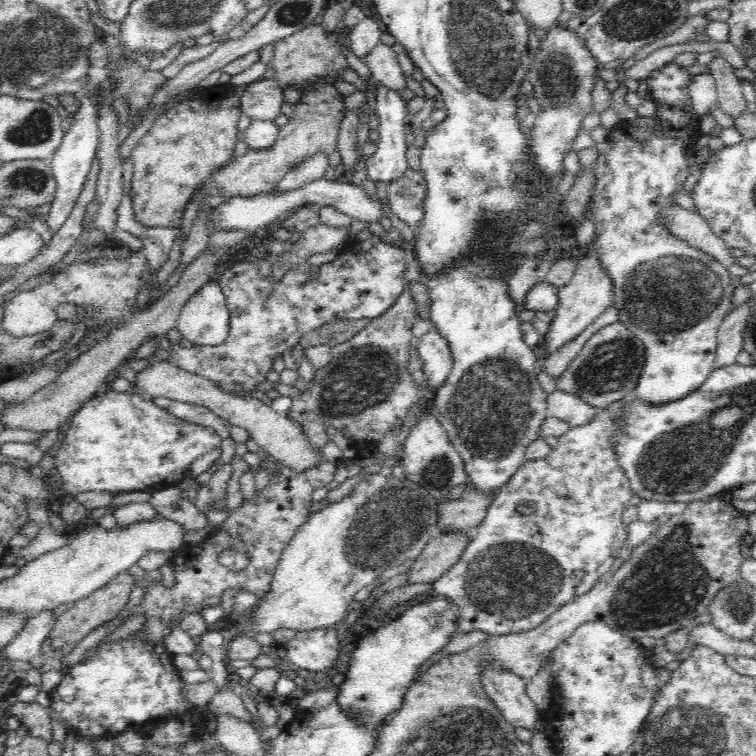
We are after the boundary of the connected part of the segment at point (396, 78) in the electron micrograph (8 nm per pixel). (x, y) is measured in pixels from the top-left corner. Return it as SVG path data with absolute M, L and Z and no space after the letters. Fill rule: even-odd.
M378 42L365 58L371 70L372 80L381 82L390 90L402 92L406 88L406 77L398 63L397 54L388 44Z

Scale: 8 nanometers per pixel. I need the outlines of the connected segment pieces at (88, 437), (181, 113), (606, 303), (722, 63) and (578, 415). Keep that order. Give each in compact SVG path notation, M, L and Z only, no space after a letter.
M108 387L100 390L93 398L73 414L64 430L64 440L55 458L62 481L60 493L70 495L81 492L130 492L161 491L189 478L189 466L202 454L218 448L223 438L212 428L190 424L176 418L170 412L160 409L153 400L144 399L129 391L118 392Z
M231 84L214 85L213 87L199 88L198 98L187 99L176 103L172 108L156 117L150 130L142 136L134 149L131 159L133 161L132 208L135 219L147 227L174 227L180 228L182 214L186 205L191 202L195 189L206 178L212 176L228 163L235 151L235 144L241 138L238 124L241 116L241 96L245 85L235 87Z
M586 252L579 260L579 266L576 273L570 279L568 284L558 289L558 304L555 306L554 318L550 323L548 332L545 334L537 351L541 360L545 360L551 354L554 354L558 348L574 340L585 328L588 328L600 314L606 312L611 306L614 298L614 285L611 278L602 269L602 263L596 253Z
M720 52L708 66L716 80L720 110L734 119L738 118L744 110L747 110L747 102L742 95L741 79L736 76L735 68L724 59Z
M556 390L548 396L547 416L558 417L567 422L571 429L592 422L599 411L597 407L587 404L580 397L569 392Z

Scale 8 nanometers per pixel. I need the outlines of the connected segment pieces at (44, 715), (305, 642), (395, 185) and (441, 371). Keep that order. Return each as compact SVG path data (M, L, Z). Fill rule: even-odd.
M15 702L10 706L9 714L18 718L21 726L26 728L30 738L42 738L46 743L54 741L52 725L50 724L52 707L42 706L39 703Z
M333 627L298 631L285 649L287 659L300 669L325 675L332 672L341 652L340 638Z
M409 170L395 182L389 184L388 202L390 210L408 226L415 229L423 220L424 204L428 186L422 171Z
M431 328L421 336L417 347L418 354L423 362L423 373L426 377L427 388L438 388L446 382L453 367L453 358L447 340Z

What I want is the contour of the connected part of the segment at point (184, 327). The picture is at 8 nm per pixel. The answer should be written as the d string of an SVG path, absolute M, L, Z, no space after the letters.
M218 280L202 285L183 306L174 328L196 346L222 344L229 334L230 311Z

